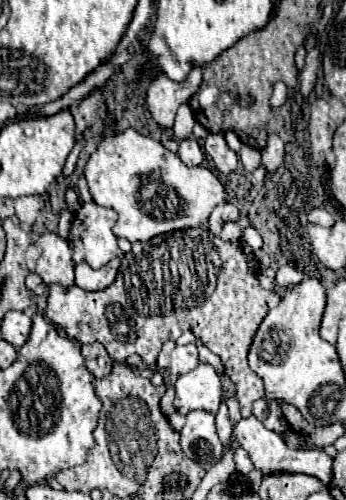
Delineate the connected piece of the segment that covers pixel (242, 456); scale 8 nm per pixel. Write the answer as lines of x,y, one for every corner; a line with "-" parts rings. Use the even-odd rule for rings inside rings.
238,448
238,450
234,452
234,460
236,460
236,470
238,470
240,474
250,474
250,472
254,470
252,460
248,458
248,454
246,454
244,448

